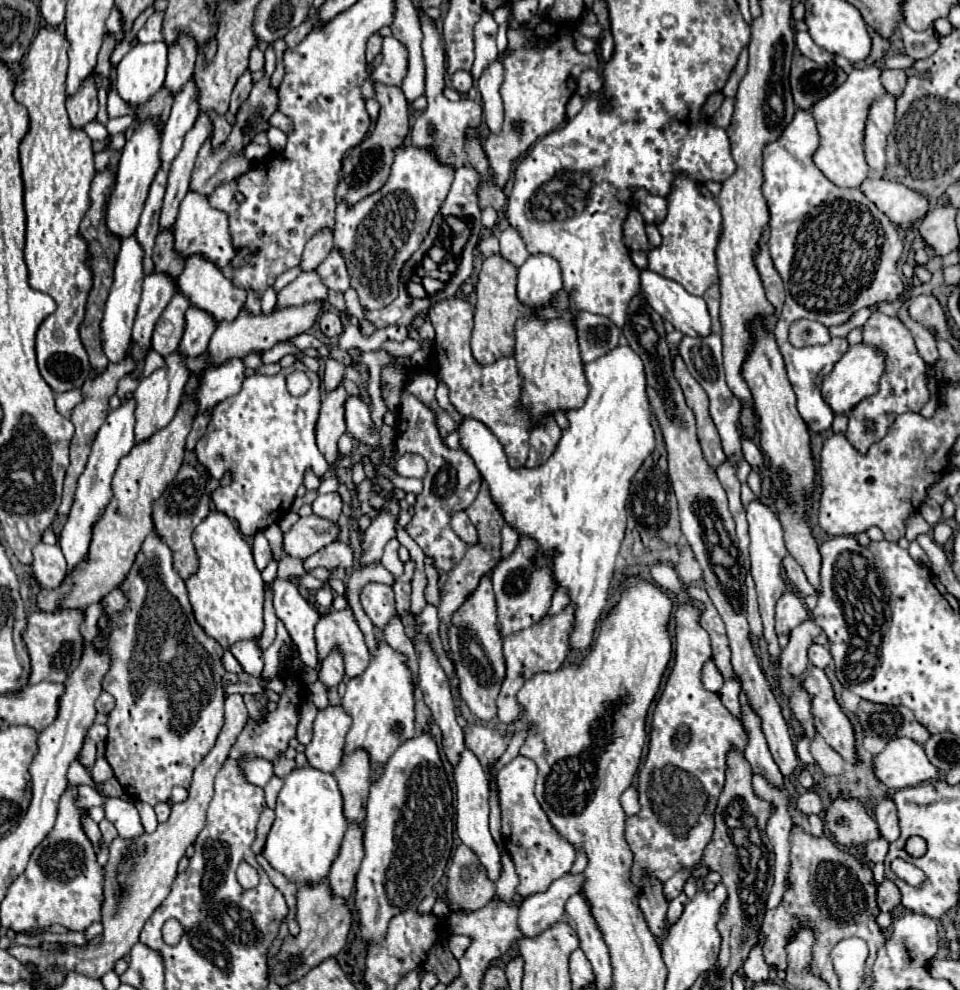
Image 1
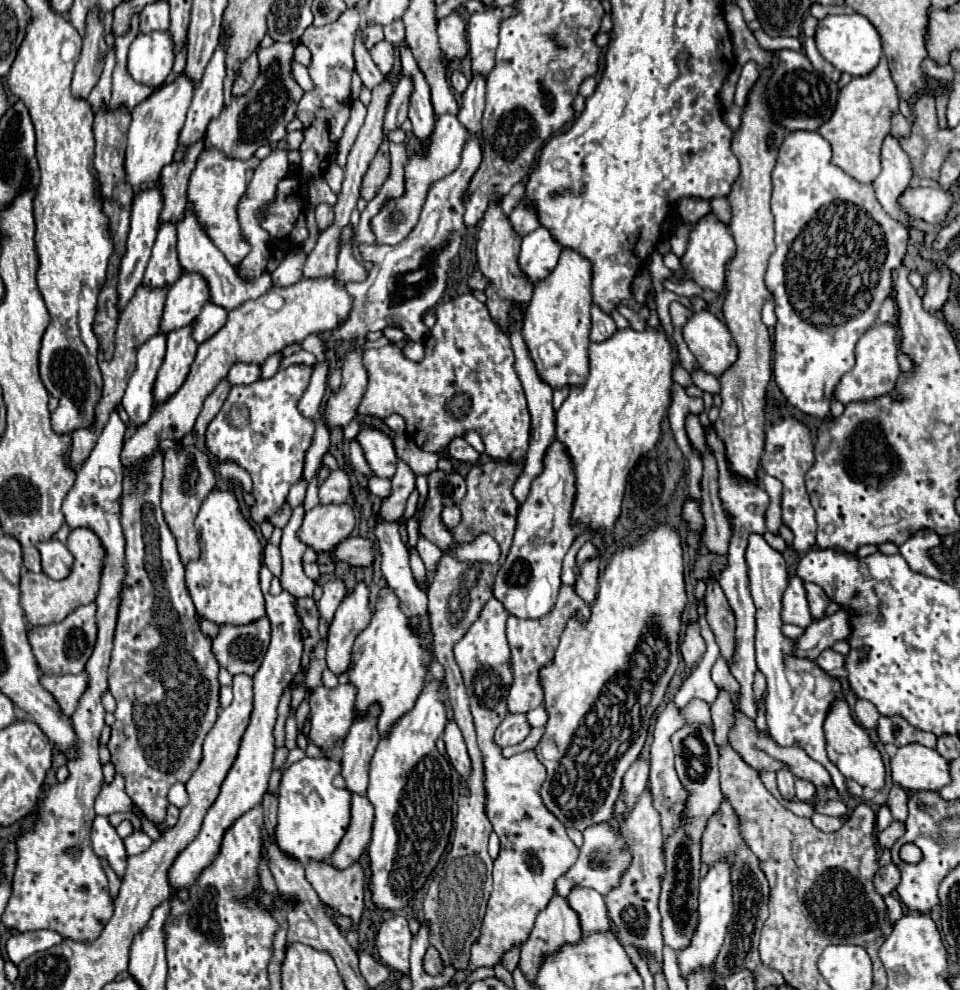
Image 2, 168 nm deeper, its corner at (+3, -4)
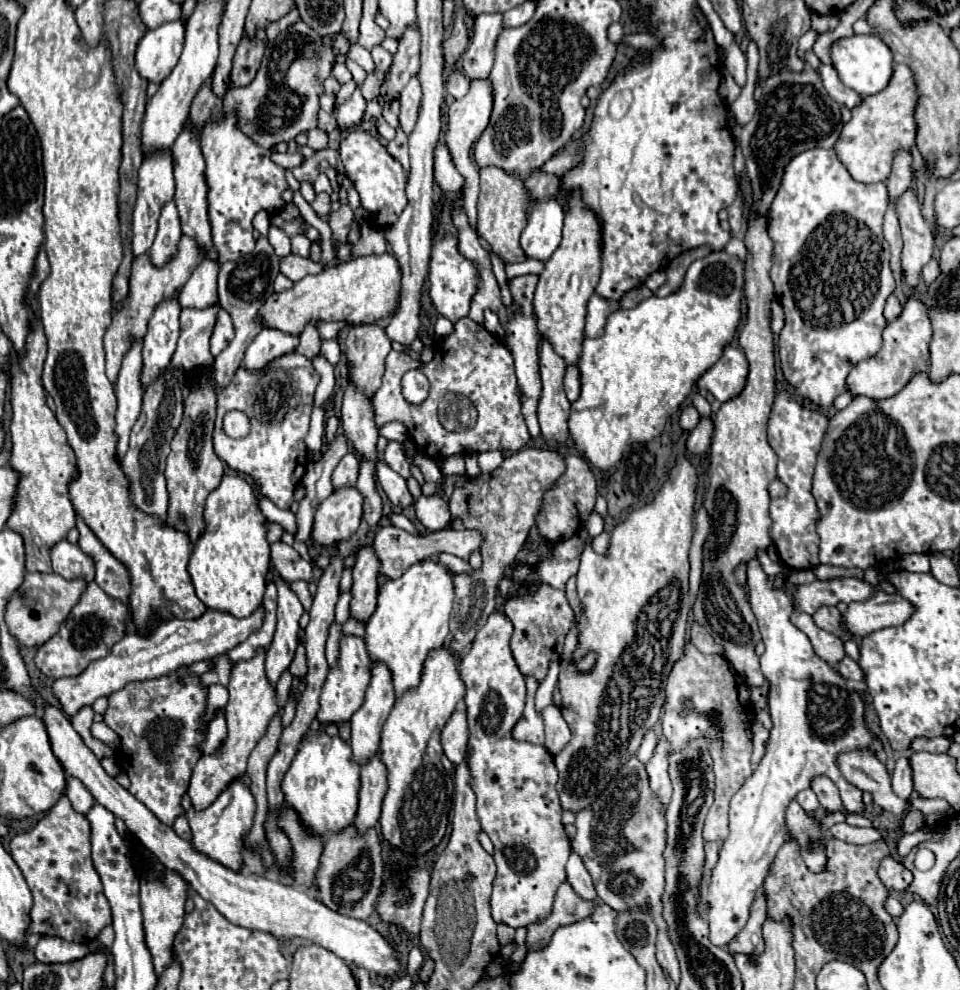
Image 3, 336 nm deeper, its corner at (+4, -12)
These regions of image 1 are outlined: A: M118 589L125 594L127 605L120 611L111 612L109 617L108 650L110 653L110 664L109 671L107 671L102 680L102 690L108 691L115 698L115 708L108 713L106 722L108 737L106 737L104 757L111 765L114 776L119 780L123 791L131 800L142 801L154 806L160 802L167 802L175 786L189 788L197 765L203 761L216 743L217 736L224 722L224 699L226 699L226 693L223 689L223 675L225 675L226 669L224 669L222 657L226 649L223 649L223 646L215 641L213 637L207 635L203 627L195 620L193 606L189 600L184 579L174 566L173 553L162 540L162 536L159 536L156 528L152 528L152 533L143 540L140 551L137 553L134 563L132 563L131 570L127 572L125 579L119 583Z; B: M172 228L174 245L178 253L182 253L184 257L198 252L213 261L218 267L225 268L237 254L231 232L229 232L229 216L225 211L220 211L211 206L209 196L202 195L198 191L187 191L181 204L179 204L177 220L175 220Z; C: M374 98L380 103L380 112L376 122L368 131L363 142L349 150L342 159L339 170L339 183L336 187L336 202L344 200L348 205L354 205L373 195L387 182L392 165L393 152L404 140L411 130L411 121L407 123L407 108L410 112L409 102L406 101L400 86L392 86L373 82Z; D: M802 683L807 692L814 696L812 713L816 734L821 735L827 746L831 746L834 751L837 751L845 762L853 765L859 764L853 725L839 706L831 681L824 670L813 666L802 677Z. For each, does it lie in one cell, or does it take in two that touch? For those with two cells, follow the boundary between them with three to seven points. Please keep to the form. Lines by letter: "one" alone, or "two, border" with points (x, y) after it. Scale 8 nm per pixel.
A: one
B: one
C: one
D: one

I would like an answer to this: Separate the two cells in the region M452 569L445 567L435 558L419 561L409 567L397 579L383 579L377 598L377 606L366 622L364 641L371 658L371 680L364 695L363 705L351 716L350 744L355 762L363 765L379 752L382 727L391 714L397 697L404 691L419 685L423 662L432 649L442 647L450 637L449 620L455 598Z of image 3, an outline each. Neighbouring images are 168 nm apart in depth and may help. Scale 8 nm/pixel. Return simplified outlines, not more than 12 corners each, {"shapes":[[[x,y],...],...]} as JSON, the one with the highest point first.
{"shapes":[[[435,558],[383,579],[366,622],[397,697],[450,637],[452,569]],[[372,662],[350,744],[363,765],[379,752],[397,696],[385,663]]]}

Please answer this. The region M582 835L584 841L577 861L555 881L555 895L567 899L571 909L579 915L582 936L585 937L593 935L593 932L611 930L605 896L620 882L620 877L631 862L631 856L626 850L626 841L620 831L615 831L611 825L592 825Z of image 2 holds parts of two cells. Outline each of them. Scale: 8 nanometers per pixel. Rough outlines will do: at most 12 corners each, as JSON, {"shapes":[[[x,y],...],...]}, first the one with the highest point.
{"shapes":[[[611,825],[582,832],[576,863],[555,881],[555,895],[573,887],[606,896],[631,862]],[[573,887],[567,899],[582,936],[611,930],[602,896]]]}

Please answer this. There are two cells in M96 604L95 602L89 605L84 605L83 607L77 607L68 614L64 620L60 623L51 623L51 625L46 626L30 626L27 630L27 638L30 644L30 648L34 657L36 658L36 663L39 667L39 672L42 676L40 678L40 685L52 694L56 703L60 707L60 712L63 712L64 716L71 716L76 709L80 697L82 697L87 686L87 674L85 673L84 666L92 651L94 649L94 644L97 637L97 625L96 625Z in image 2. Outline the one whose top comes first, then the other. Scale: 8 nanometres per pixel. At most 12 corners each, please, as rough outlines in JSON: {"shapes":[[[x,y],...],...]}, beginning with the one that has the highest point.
{"shapes":[[[95,602],[30,626],[42,675],[79,675],[97,637]],[[87,674],[42,675],[64,716],[71,716],[87,686]]]}

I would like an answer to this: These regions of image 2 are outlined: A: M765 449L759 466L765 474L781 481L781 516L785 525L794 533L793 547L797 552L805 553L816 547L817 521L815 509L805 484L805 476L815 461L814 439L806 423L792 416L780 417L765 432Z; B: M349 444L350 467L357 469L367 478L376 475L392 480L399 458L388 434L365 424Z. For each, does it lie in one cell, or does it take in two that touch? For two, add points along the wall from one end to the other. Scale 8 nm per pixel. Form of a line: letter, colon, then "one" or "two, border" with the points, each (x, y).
A: one
B: two, border (355, 437), (363, 457), (373, 474)

